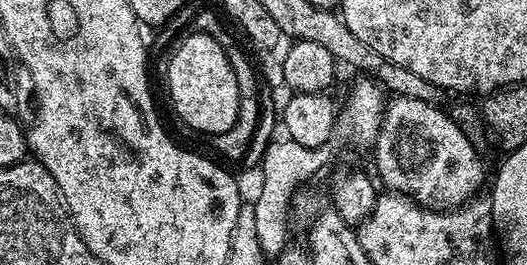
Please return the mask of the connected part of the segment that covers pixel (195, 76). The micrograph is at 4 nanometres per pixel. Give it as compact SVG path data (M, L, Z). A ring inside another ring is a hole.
M197 31L191 32L191 37L186 37L174 49L170 62L166 65L166 85L170 88L170 101L174 104L174 113L190 129L198 133L213 135L228 131L232 123L236 123L236 115L240 107L236 75L232 71L232 63L228 63L228 55L224 47L214 37Z

